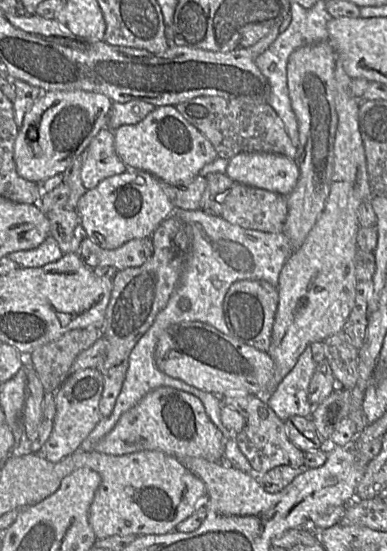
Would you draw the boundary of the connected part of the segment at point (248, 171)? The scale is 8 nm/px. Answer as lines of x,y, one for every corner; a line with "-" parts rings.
239,153
228,160
225,174
234,182
288,196
294,189
299,169
294,159
273,153

